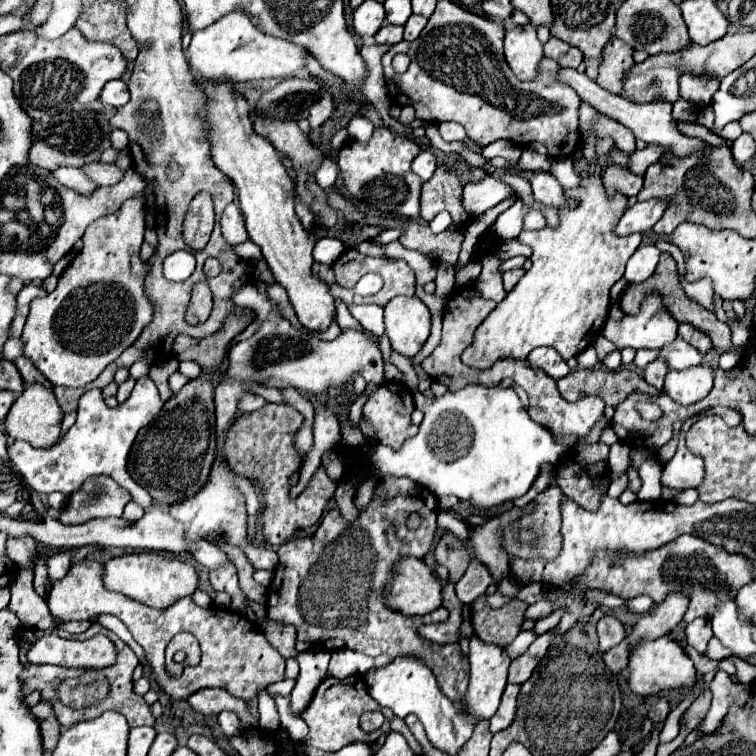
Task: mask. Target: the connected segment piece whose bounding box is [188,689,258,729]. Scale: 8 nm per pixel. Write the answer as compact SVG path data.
M202 689L202 691L196 691L194 695L188 697L188 703L200 711L200 713L214 713L218 715L220 711L234 711L238 713L242 725L246 729L250 727L258 727L258 719L254 719L248 711L246 711L246 703L234 695L230 695L228 691L222 691L222 689Z

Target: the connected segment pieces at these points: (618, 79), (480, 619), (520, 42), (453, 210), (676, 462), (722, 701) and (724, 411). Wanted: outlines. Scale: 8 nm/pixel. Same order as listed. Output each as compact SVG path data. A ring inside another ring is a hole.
M612 37L610 43L606 43L606 47L602 49L602 63L598 69L596 83L606 91L622 93L624 75L634 65L636 63L632 59L632 47L622 43L618 37Z
M482 597L472 603L472 625L474 633L488 643L496 643L500 647L510 645L510 641L520 633L520 625L524 621L526 603L520 599L512 599L506 607L490 609Z
M532 23L512 27L504 37L504 55L510 69L522 81L530 81L538 73L538 63L542 55L542 43L536 37L536 27Z
M442 165L434 171L432 179L422 185L420 217L430 223L440 211L448 211L456 219L456 225L468 219L462 207L462 177Z
M690 419L684 421L678 433L678 451L664 465L662 471L662 485L674 489L688 489L698 487L704 479L704 462L700 456L695 456L686 447L686 431L690 429Z
M720 671L714 677L709 688L714 693L714 699L712 699L708 713L704 715L704 719L698 725L700 735L716 733L720 729L720 725L724 723L728 707L732 703L746 703L746 699L748 699L748 685L732 683L730 675L726 675L724 671Z
M717 406L704 411L704 415L720 415L728 427L738 427L742 423L742 415L736 409L728 409L728 407Z

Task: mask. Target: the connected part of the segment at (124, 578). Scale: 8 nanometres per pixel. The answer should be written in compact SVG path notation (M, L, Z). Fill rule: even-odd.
M142 553L142 555L120 555L110 559L104 573L104 585L112 591L124 593L130 599L136 599L148 607L154 609L166 609L174 601L182 597L190 597L198 589L198 573L190 563L178 561L178 559L166 559L154 553Z

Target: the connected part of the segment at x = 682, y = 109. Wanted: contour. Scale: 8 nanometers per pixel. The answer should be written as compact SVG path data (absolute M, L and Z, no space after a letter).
M679 99L672 105L672 117L676 121L695 122L697 109L693 103Z

